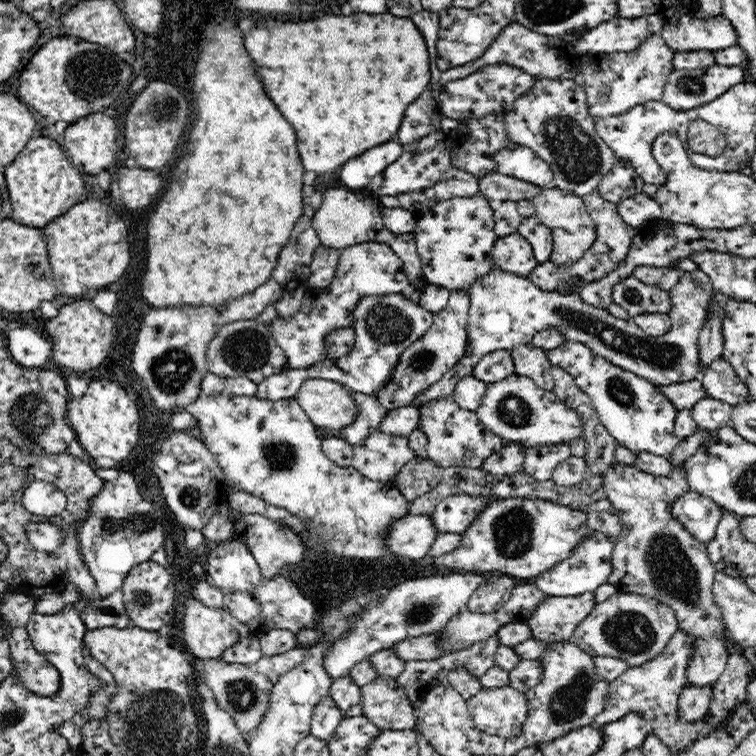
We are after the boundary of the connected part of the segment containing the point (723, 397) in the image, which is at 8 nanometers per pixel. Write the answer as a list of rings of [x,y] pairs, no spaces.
[[[723,357],[717,358],[707,369],[702,370],[700,378],[710,398],[733,406],[747,400],[747,386]]]

